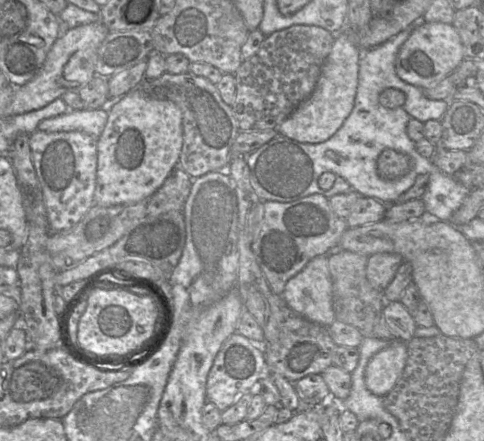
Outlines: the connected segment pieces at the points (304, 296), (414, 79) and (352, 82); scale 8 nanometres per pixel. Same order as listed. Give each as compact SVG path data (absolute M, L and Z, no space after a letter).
M319 255L311 259L299 273L288 280L281 296L289 309L325 327L329 327L336 320L332 303L332 279L327 258L328 255Z
M420 21L401 46L395 61L397 75L406 83L427 90L450 75L465 59L461 38L452 24Z
M347 32L335 34L331 52L325 60L313 92L277 127L278 134L300 143L321 143L332 137L353 110L358 86L359 61L362 53L363 51Z

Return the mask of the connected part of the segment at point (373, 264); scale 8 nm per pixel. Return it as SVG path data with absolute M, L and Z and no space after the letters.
M376 253L369 256L366 275L370 285L384 292L393 281L403 261L403 257L395 253Z

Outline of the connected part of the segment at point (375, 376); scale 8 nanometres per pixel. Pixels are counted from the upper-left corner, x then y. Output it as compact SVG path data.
M396 339L368 362L364 380L366 387L374 395L385 396L399 380L407 361L406 343Z

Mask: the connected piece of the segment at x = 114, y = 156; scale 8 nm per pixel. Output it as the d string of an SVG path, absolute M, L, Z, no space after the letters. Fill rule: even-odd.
M133 89L111 103L108 121L97 144L94 205L109 207L148 200L178 166L183 145L182 112L172 101L152 99L139 89Z

